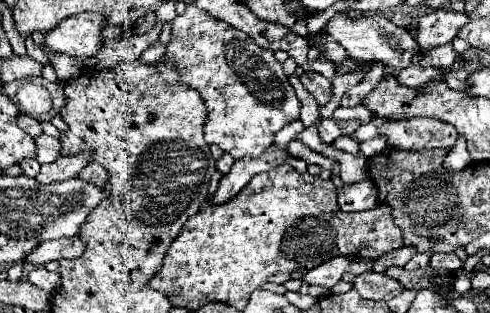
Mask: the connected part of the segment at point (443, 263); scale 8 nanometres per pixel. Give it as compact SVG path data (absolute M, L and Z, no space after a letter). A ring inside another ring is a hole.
M434 253L430 265L436 269L460 269L462 261L456 257L456 253Z

